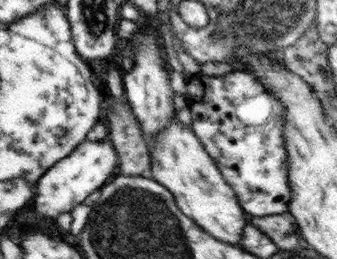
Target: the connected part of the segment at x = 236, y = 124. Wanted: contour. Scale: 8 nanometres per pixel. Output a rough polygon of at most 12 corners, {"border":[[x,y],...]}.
{"border":[[193,74],[191,128],[248,216],[288,215],[284,104]]}

